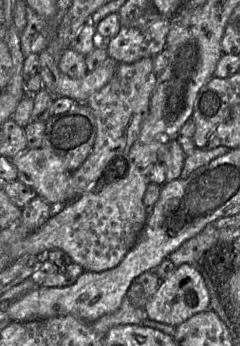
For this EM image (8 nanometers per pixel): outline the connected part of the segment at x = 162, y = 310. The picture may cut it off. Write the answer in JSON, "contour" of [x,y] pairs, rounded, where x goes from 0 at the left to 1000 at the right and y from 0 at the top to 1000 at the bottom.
{"contour":[[[763,763],[667,812],[650,847],[600,887],[613,919],[692,939],[738,945],[800,913],[875,893],[875,844],[858,821],[871,792],[833,769]]]}

